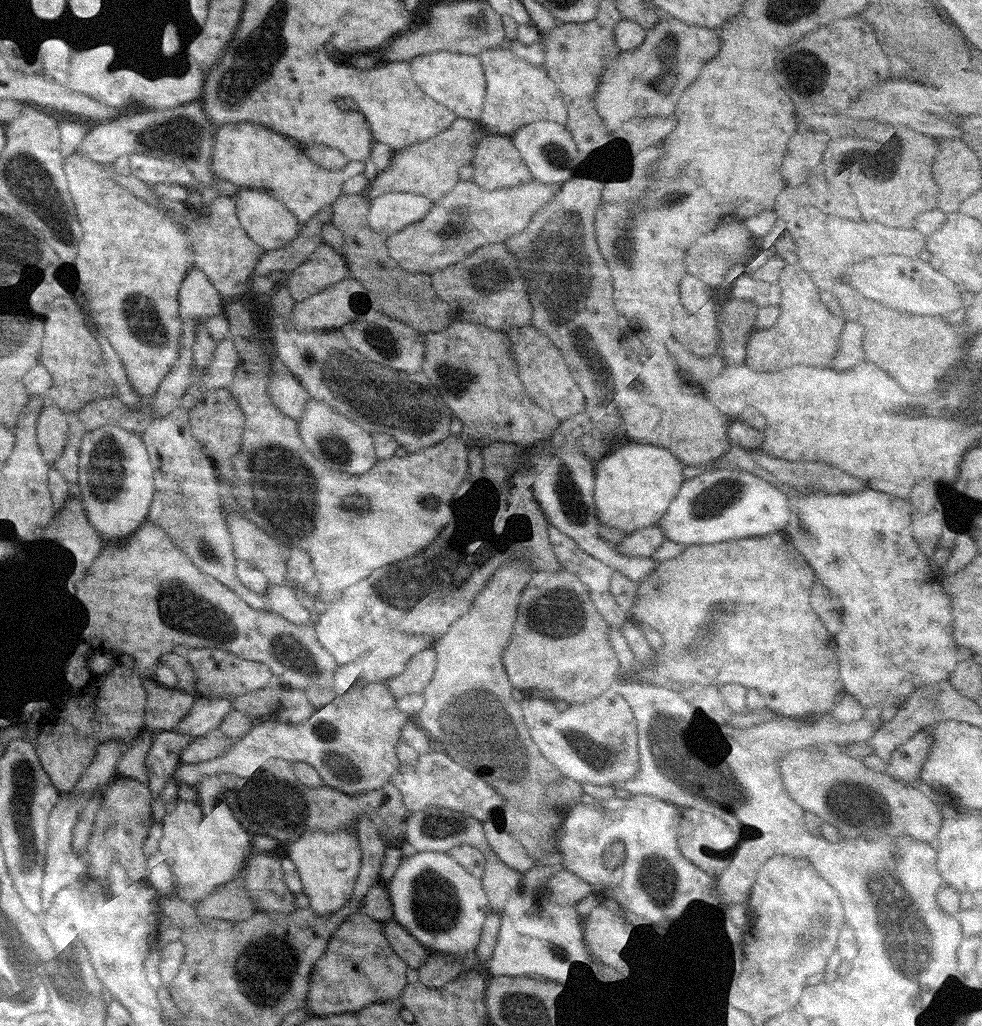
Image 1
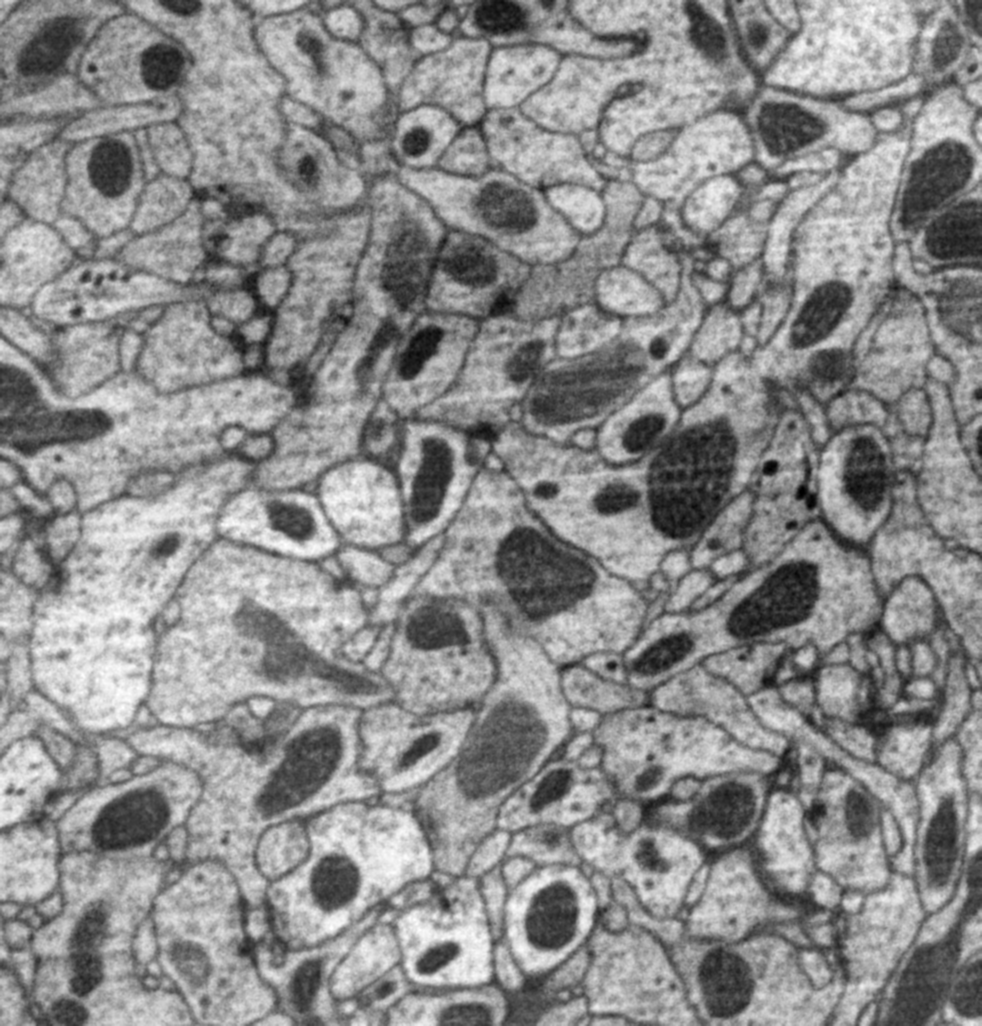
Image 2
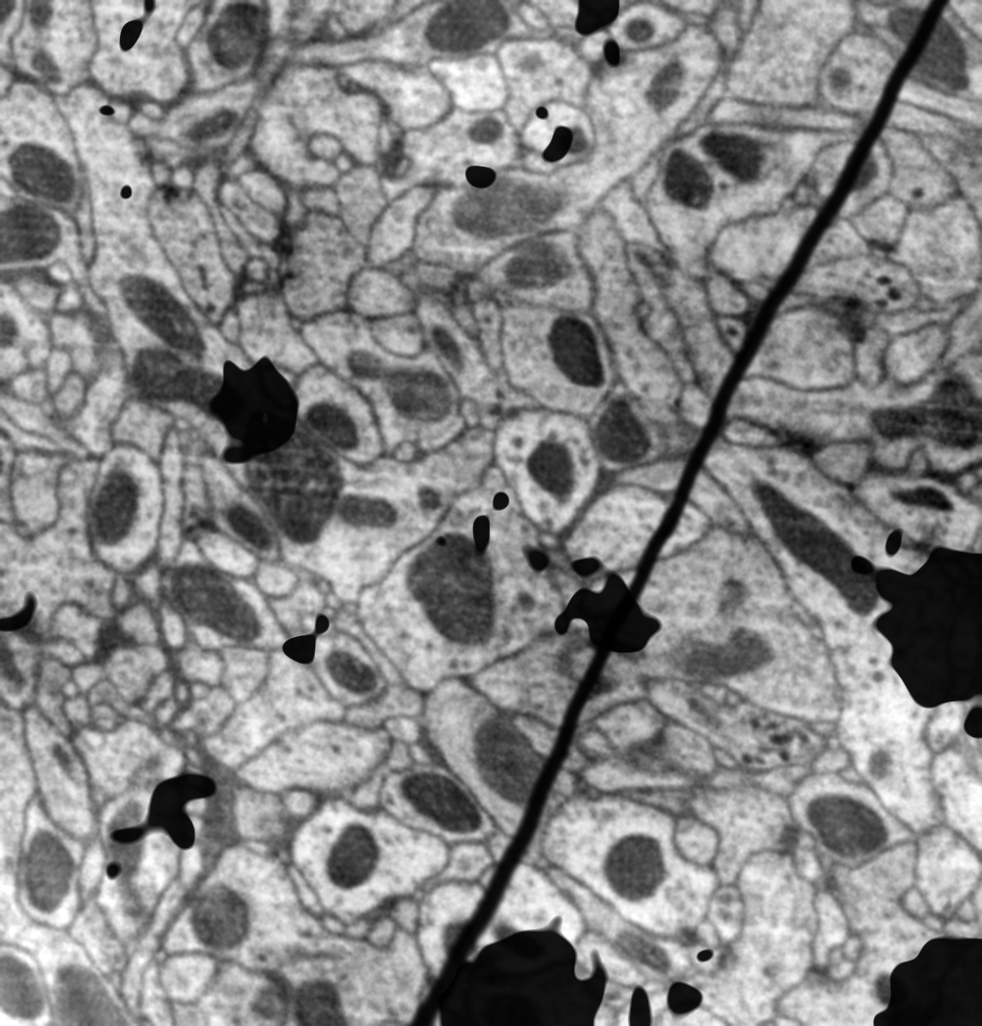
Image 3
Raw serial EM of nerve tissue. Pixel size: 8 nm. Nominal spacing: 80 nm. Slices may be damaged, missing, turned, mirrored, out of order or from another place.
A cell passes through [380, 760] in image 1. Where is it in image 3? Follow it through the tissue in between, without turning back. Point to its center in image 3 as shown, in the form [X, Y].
[325, 757]

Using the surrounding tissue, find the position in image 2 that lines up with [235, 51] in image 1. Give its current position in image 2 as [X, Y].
[735, 41]

